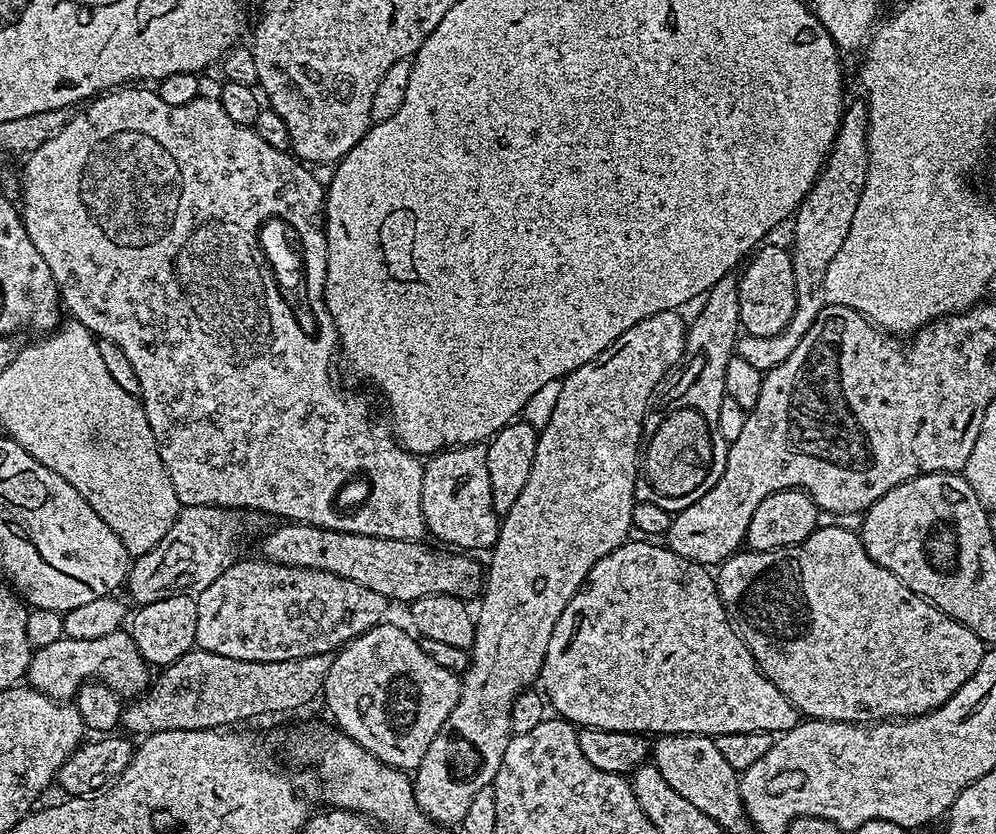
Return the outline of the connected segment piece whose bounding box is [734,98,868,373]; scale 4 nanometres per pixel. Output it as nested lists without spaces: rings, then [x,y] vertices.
[[[863,99],[849,103],[844,110],[844,118],[836,135],[834,146],[824,163],[824,169],[818,174],[810,194],[801,202],[794,213],[792,224],[792,269],[796,283],[796,309],[790,322],[778,334],[773,336],[741,335],[734,349],[754,370],[769,372],[798,347],[798,342],[806,335],[806,330],[814,326],[814,318],[823,310],[824,279],[826,266],[834,262],[834,254],[838,254],[846,234],[850,234],[850,222],[854,222],[854,210],[858,210],[858,198],[862,198],[862,186],[866,186],[866,170],[868,169],[868,105]]]

